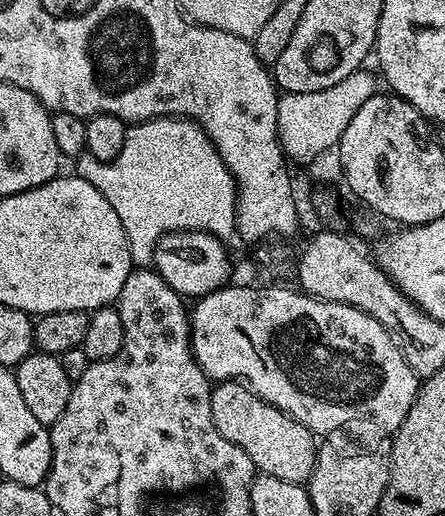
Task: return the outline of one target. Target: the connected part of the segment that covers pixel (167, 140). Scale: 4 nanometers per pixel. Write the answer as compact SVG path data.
M165 116L129 125L126 144L122 144L122 152L118 152L114 160L103 162L85 152L75 159L74 166L75 173L94 184L94 188L110 200L110 208L118 212L132 261L137 267L153 265L156 246L164 234L179 230L205 230L221 240L227 239L227 234L236 234L236 181L204 129L190 118Z

